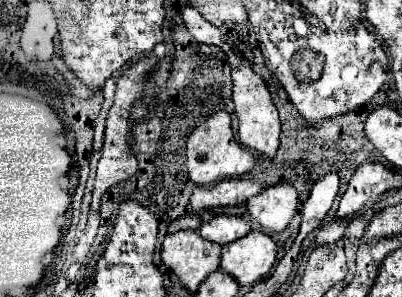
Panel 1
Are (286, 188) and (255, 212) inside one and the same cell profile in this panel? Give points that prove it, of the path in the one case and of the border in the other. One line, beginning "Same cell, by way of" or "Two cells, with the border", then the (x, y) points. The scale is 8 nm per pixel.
Same cell, by way of (271, 197), (256, 210)

